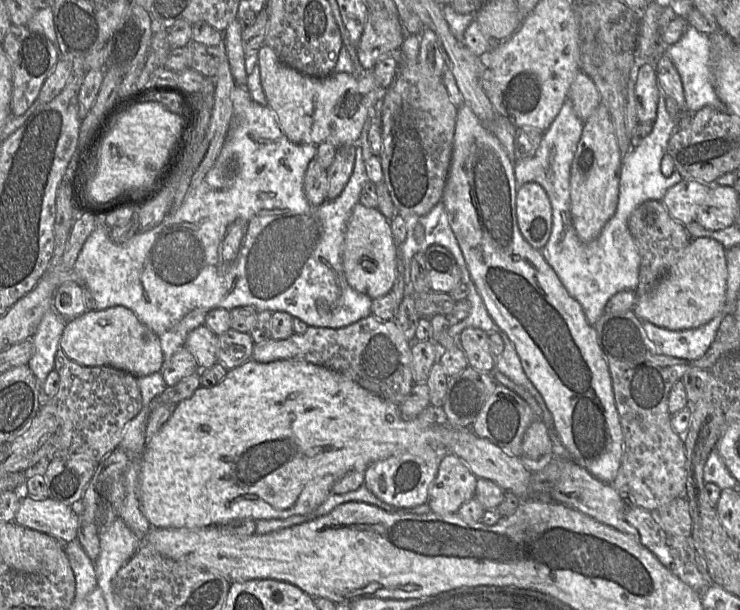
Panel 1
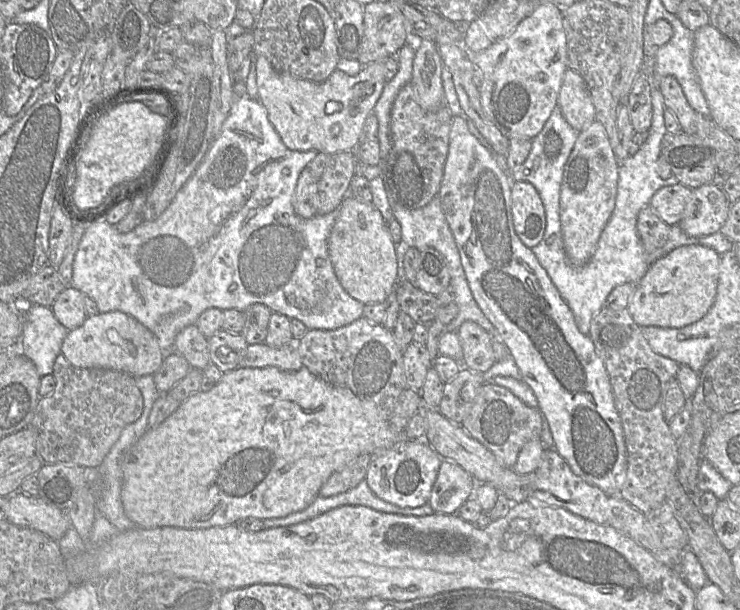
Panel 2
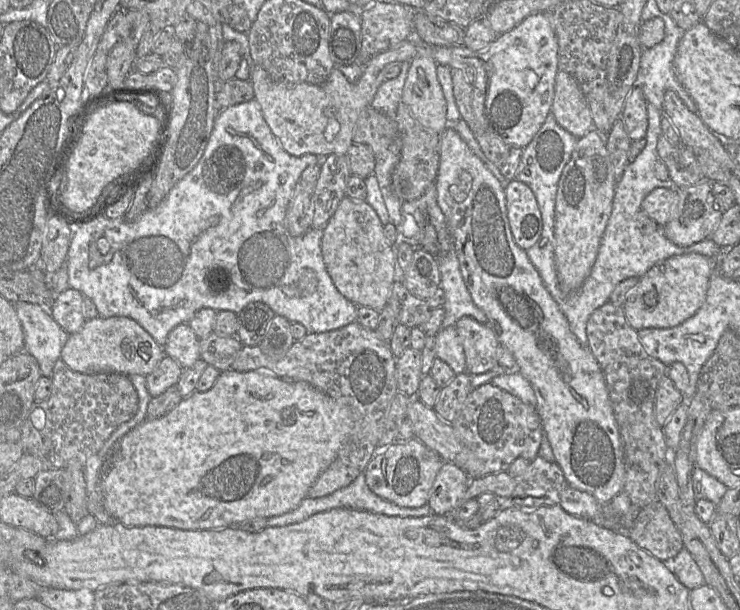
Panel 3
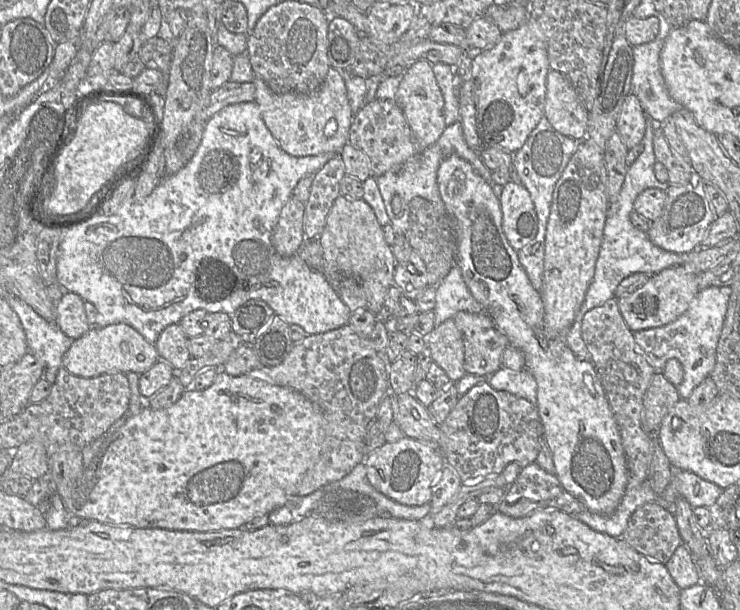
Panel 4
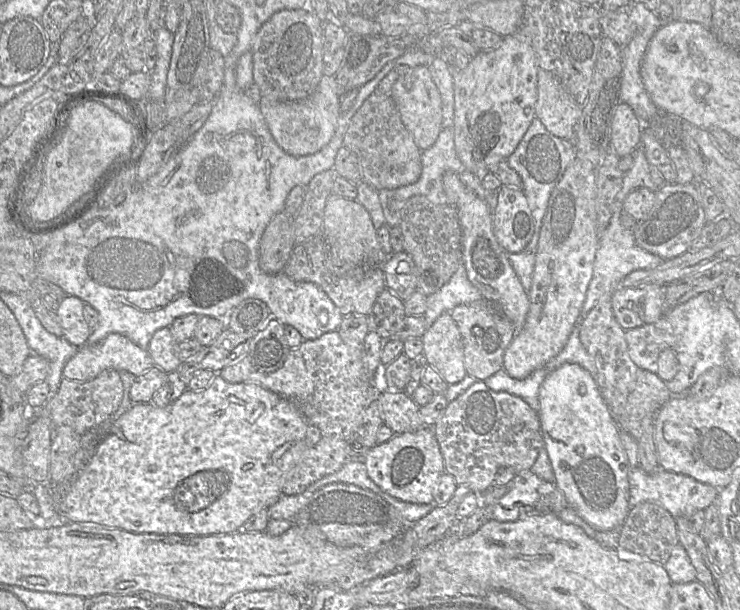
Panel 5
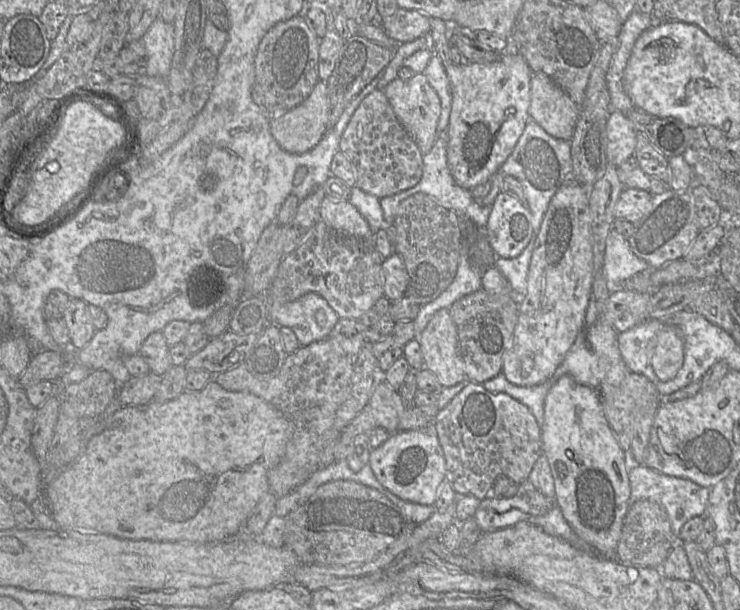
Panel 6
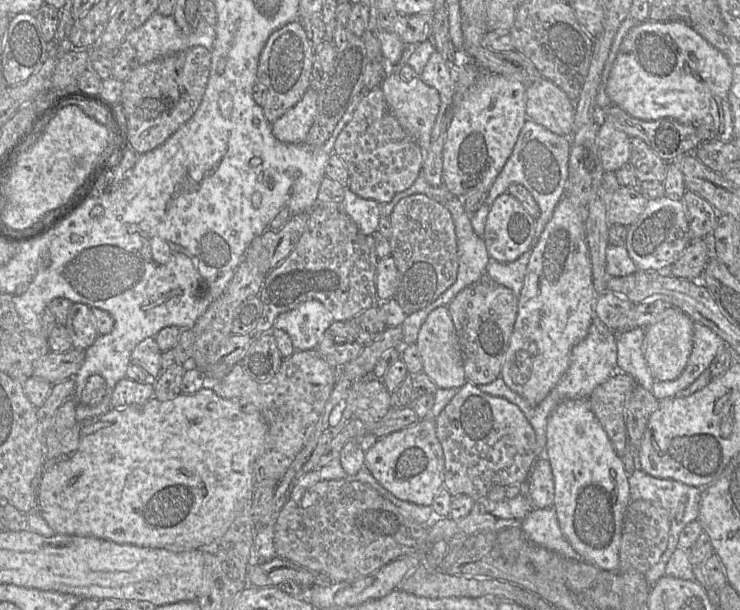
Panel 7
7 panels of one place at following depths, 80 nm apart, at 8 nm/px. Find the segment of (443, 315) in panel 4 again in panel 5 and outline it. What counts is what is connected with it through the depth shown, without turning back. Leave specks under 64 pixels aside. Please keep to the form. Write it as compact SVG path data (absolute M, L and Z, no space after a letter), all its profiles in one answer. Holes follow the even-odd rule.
M462 262L449 281L427 297L427 308L424 313L426 327L431 326L443 312L451 312L458 305L481 298L480 291L468 279Z

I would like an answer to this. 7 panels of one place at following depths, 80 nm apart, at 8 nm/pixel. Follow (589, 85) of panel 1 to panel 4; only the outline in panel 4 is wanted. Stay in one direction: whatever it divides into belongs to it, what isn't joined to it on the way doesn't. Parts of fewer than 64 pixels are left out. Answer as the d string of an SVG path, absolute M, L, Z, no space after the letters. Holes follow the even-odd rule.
M556 70L547 74L544 116L562 135L586 138L588 110L568 78Z

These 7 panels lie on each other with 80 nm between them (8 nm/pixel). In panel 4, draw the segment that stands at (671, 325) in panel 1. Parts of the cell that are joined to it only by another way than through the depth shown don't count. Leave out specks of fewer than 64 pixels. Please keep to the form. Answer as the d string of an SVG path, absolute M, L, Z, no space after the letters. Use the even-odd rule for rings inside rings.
M682 265L666 268L651 275L649 280L632 293L617 299L619 311L632 331L661 327L676 320L689 307L701 291L697 283L698 274L688 272Z

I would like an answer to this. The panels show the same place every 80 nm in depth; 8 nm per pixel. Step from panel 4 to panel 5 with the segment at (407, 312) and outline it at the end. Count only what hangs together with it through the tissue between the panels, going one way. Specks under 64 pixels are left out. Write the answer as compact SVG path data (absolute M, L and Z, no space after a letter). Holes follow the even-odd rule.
M385 287L367 315L369 332L375 332L383 340L389 340L402 328L405 317L404 301Z

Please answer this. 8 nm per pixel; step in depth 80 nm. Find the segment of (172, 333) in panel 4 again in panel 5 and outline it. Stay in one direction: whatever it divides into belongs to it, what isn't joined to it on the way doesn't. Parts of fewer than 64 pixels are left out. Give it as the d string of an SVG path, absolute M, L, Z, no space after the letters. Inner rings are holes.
M169 327L154 332L147 347L154 365L166 373L175 371L181 365L178 357L178 342L174 339Z

